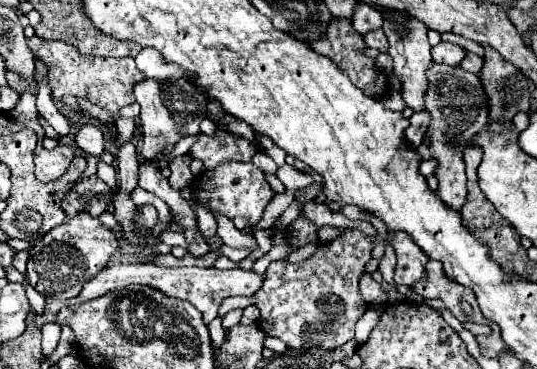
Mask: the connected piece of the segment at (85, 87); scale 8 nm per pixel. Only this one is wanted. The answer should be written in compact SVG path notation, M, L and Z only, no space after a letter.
M37 35L27 39L27 45L30 50L35 53L37 59L41 59L47 69L49 69L49 85L53 91L53 97L57 97L59 101L67 103L69 107L75 109L75 99L77 97L85 97L91 103L107 109L113 119L111 123L107 123L105 127L113 133L113 141L117 139L115 133L115 119L117 119L117 111L125 105L133 103L133 83L141 81L145 75L135 67L135 59L133 57L121 57L121 59L95 59L93 55L81 55L77 51L77 47L67 45L63 41L45 41Z

